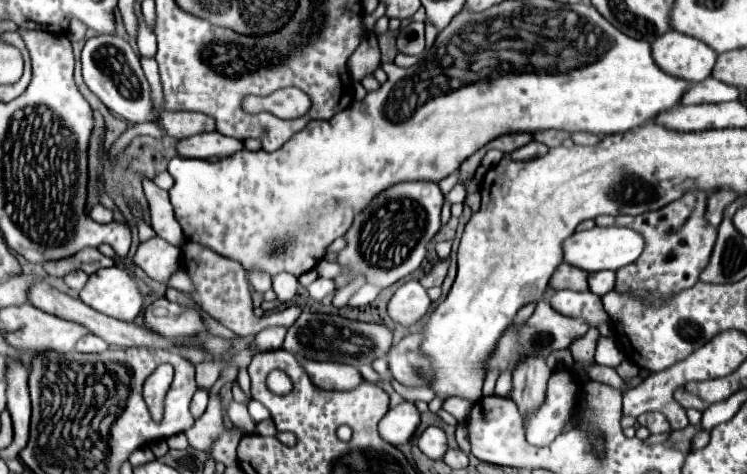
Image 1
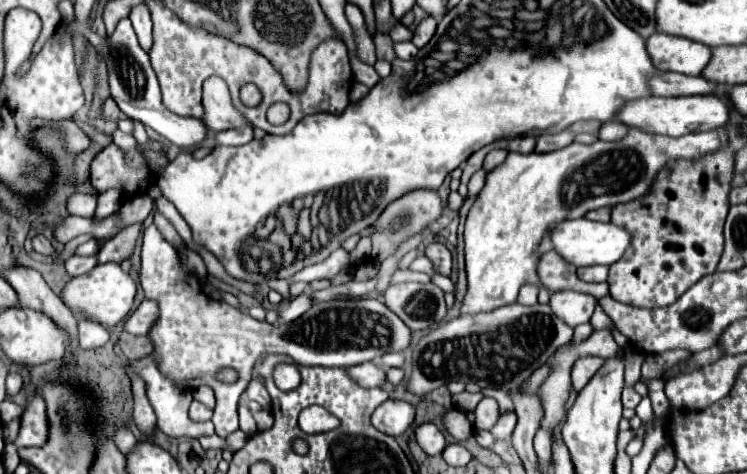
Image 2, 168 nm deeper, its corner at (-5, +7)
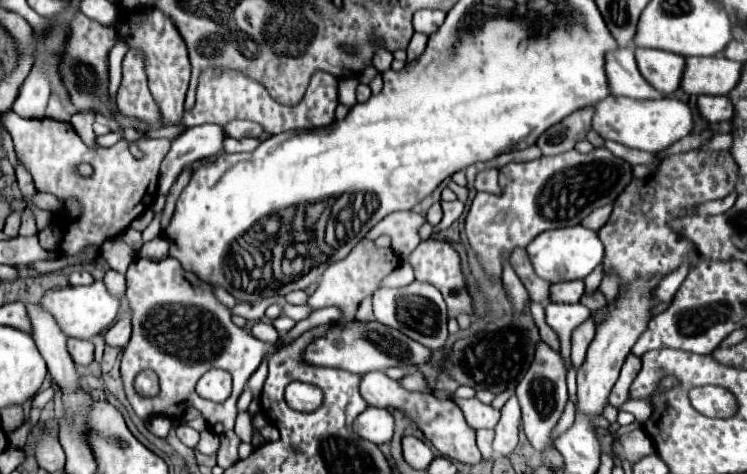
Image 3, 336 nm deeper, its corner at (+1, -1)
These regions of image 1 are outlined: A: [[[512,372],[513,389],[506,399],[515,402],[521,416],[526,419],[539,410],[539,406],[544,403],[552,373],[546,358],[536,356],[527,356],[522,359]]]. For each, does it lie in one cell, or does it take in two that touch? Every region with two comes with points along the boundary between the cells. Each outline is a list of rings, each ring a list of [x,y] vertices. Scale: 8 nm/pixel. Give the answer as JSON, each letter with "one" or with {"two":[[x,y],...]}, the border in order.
{"A":"one"}

